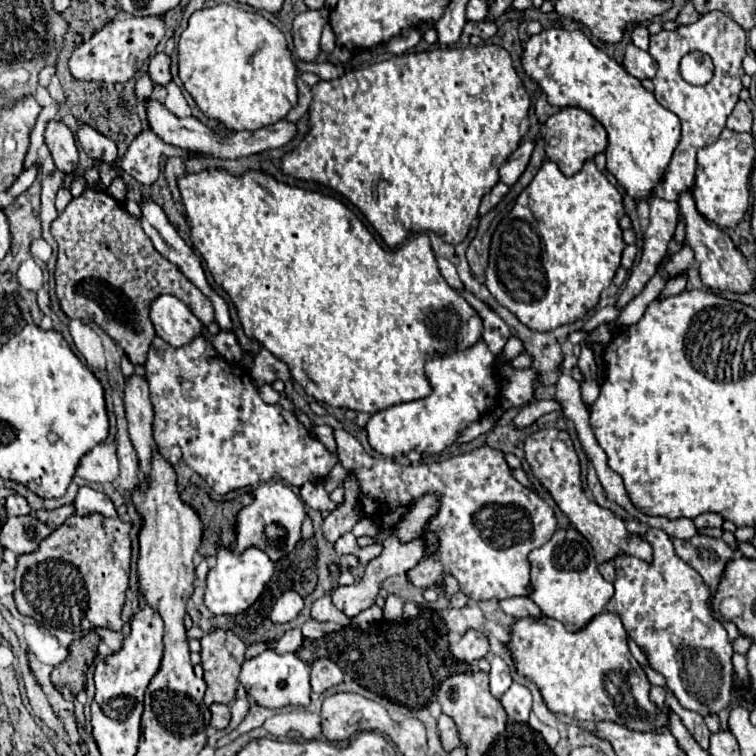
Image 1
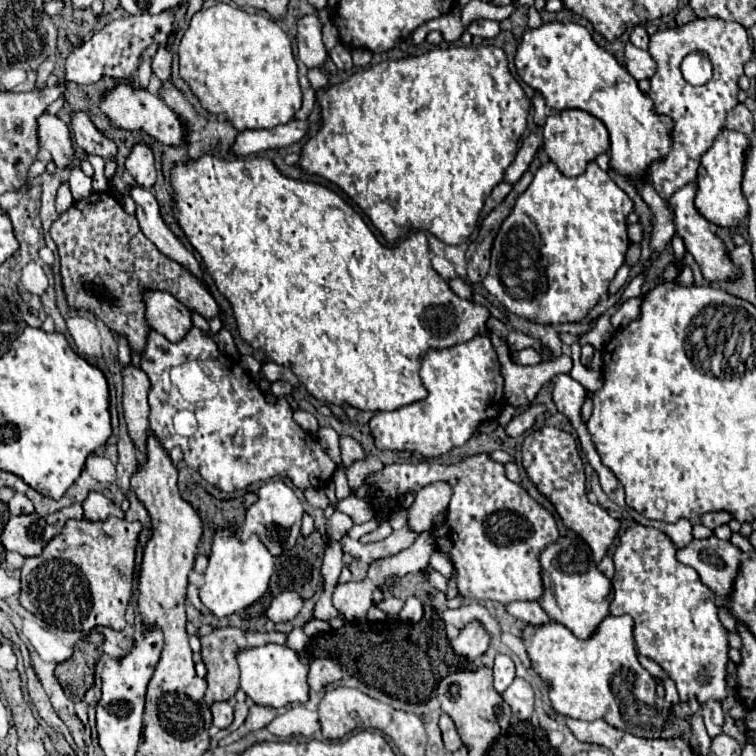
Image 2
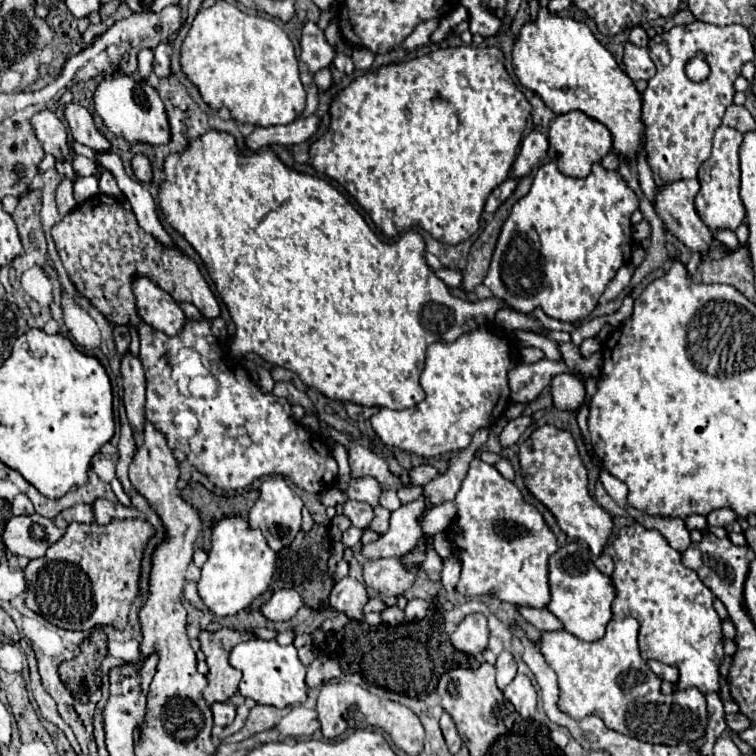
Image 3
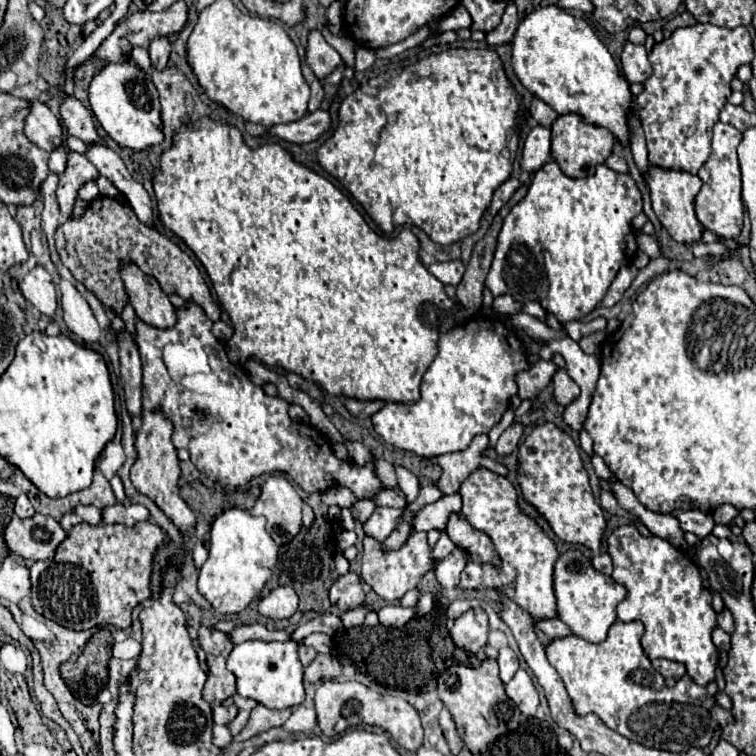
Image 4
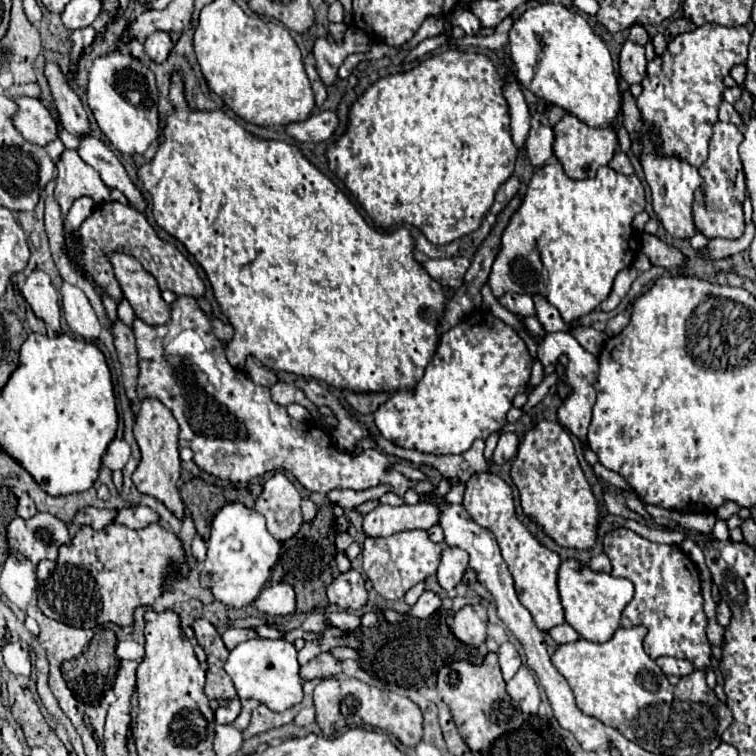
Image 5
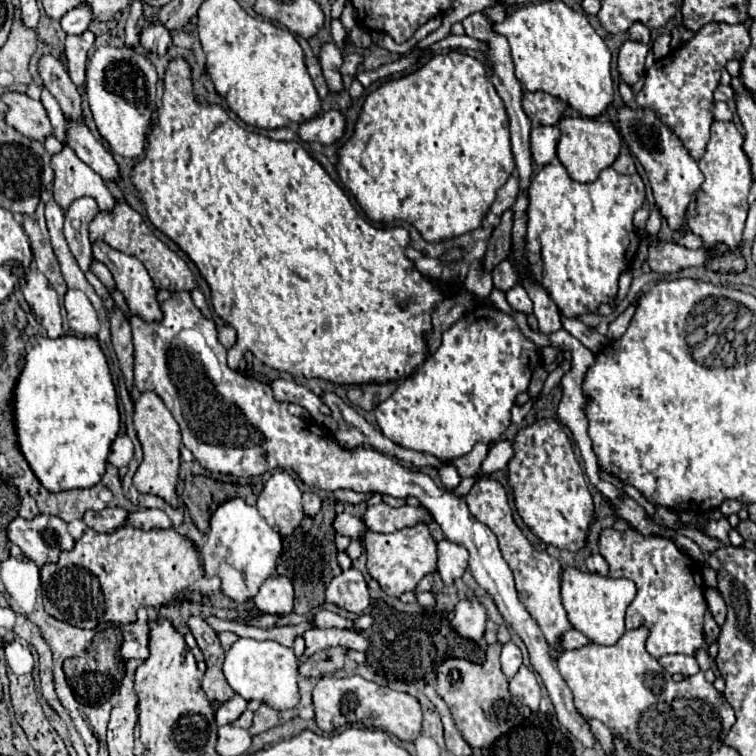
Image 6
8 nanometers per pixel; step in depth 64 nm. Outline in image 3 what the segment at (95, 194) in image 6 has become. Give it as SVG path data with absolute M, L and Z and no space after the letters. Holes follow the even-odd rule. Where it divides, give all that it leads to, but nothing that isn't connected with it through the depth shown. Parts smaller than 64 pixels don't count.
M74 156L74 170L80 176L92 176L92 174L96 174L96 164L84 156ZM64 178L56 190L56 204L58 204L58 212L64 216L68 212L72 212L72 208L76 208L76 200L73 194L73 181Z

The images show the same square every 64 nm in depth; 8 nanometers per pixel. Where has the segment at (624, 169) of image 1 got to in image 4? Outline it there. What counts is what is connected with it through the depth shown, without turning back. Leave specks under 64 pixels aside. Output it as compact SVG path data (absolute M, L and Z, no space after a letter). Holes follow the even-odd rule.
M550 4L536 8L530 12L516 28L514 40L512 40L512 68L518 80L524 88L528 88L534 96L544 100L550 108L554 108L558 114L580 114L586 122L608 128L622 146L630 142L630 126L628 116L634 110L634 94L630 90L628 80L618 72L618 66L606 46L598 40L598 36L592 32L588 22L582 18L574 18L566 14L562 8Z

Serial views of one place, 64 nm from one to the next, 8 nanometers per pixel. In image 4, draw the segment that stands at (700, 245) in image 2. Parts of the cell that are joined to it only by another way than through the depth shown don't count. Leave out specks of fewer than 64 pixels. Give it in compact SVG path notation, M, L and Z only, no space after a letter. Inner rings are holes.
M650 168L648 174L648 188L652 194L652 208L658 216L658 220L662 222L662 226L668 230L668 234L676 240L676 242L684 242L684 244L694 244L702 240L704 234L704 226L698 222L696 214L694 214L694 198L700 192L702 180L694 174L688 172L676 172L676 170L664 170L664 168Z

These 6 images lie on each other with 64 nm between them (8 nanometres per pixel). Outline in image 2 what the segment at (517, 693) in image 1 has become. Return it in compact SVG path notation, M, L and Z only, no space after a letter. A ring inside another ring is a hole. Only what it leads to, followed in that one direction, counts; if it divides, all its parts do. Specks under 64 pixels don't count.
M516 678L506 688L502 698L512 708L512 714L518 716L520 720L528 720L532 716L532 710L534 710L534 692L532 692L532 686L526 680Z

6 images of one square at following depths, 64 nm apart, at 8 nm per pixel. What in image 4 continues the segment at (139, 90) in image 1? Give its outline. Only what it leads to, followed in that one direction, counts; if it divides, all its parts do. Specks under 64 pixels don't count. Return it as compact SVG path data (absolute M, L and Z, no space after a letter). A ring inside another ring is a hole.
M134 48L132 50L132 58L134 58L134 62L136 62L136 66L138 68L142 68L144 72L146 70L150 70L150 56L148 56L148 50L146 48Z

